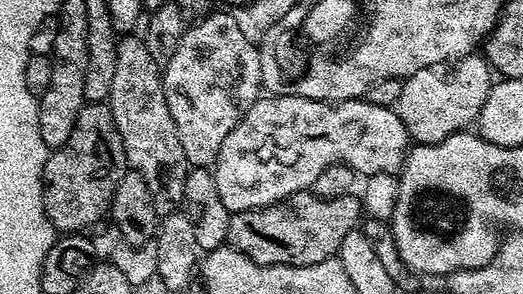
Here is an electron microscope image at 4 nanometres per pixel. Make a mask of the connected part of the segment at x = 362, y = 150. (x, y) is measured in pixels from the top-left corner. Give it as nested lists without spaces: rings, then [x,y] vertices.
[[[262,95],[249,107],[247,114],[227,138],[219,150],[219,158],[211,169],[219,199],[230,214],[266,208],[285,200],[291,194],[312,189],[315,178],[323,170],[336,164],[345,164],[362,177],[380,172],[400,173],[405,164],[405,154],[411,147],[409,131],[397,117],[393,108],[375,106],[370,100],[312,100],[298,96]]]

